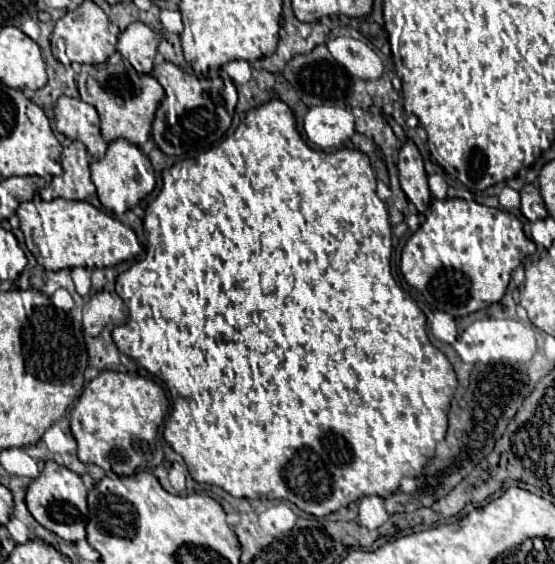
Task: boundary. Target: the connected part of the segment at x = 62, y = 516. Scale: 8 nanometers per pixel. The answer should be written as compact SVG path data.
M47 461L41 475L31 481L27 489L27 509L35 517L39 525L53 531L65 541L77 543L85 539L85 525L87 525L87 487L83 479L69 471L63 465L57 465L55 461Z

